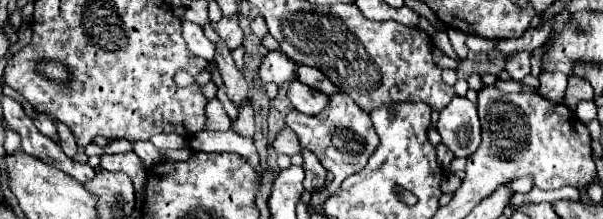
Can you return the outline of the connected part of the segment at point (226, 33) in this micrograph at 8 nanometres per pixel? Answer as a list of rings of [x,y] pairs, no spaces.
[[[221,18],[219,22],[211,24],[215,28],[215,32],[219,34],[219,38],[229,46],[229,50],[235,50],[241,46],[243,42],[243,32],[239,28],[237,18]]]

